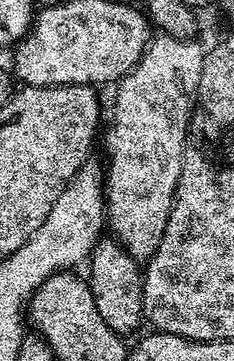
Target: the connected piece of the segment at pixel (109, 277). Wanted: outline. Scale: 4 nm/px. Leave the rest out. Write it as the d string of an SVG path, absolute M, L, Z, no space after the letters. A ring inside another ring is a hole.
M111 236L101 237L87 259L88 274L86 281L94 296L94 304L98 308L102 320L112 331L121 336L129 336L139 328L144 317L144 280L141 265L137 259L131 258L123 246Z

